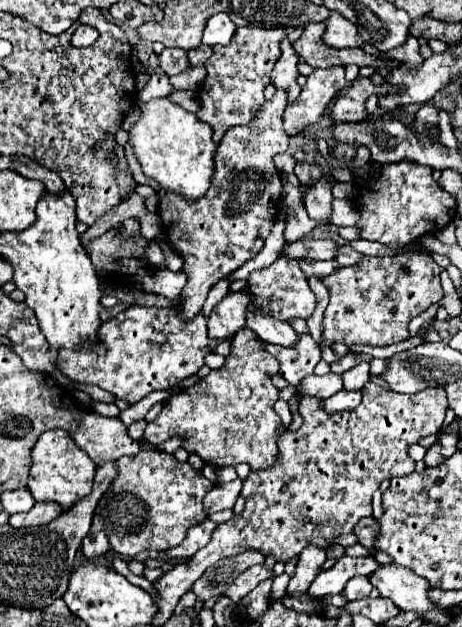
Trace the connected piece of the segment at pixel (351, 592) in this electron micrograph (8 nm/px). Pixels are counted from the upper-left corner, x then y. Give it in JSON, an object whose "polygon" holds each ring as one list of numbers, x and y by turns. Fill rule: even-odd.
{"polygon":[[359,575,359,577,353,577,353,579,347,581,343,593,347,595,349,601,355,601,355,599,363,599,363,597,367,597,367,595,371,593,371,589,373,589,373,585,369,583,369,579]]}

